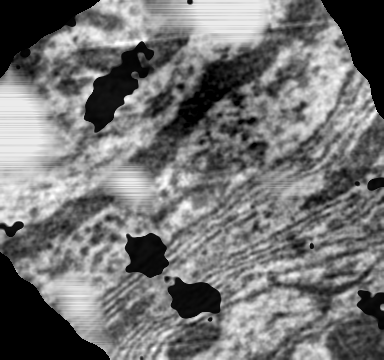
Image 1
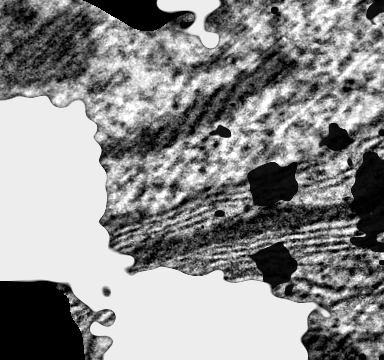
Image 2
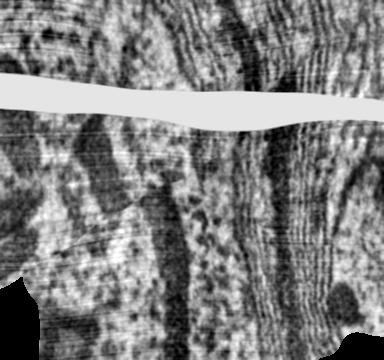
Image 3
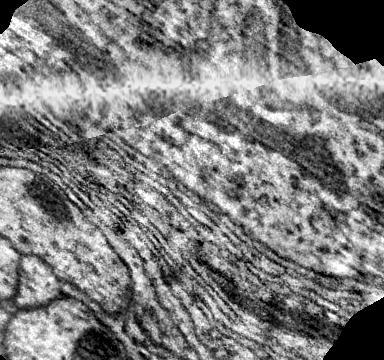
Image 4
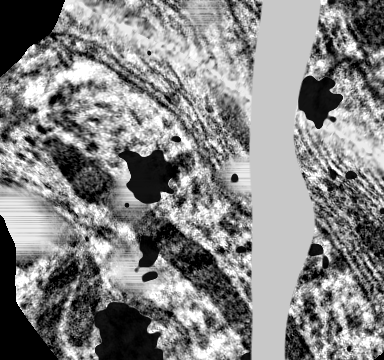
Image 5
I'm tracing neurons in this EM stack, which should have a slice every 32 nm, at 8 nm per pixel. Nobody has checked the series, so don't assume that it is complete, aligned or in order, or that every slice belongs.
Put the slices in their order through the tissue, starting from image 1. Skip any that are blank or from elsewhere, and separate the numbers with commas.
1, 4, 5, 3, 2

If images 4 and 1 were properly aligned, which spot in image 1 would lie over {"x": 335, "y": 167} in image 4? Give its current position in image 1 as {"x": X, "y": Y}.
{"x": 239, "y": 59}

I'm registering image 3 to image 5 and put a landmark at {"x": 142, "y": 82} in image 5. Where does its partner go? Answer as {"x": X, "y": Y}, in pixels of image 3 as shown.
{"x": 195, "y": 68}

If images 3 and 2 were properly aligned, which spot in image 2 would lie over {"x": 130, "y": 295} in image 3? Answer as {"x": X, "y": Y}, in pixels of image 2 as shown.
{"x": 104, "y": 102}

